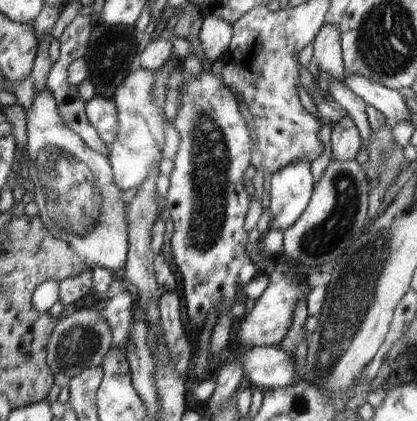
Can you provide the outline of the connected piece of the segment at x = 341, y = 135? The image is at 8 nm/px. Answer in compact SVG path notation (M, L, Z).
M348 114L333 125L331 133L331 158L334 160L355 160L362 147L359 131Z

